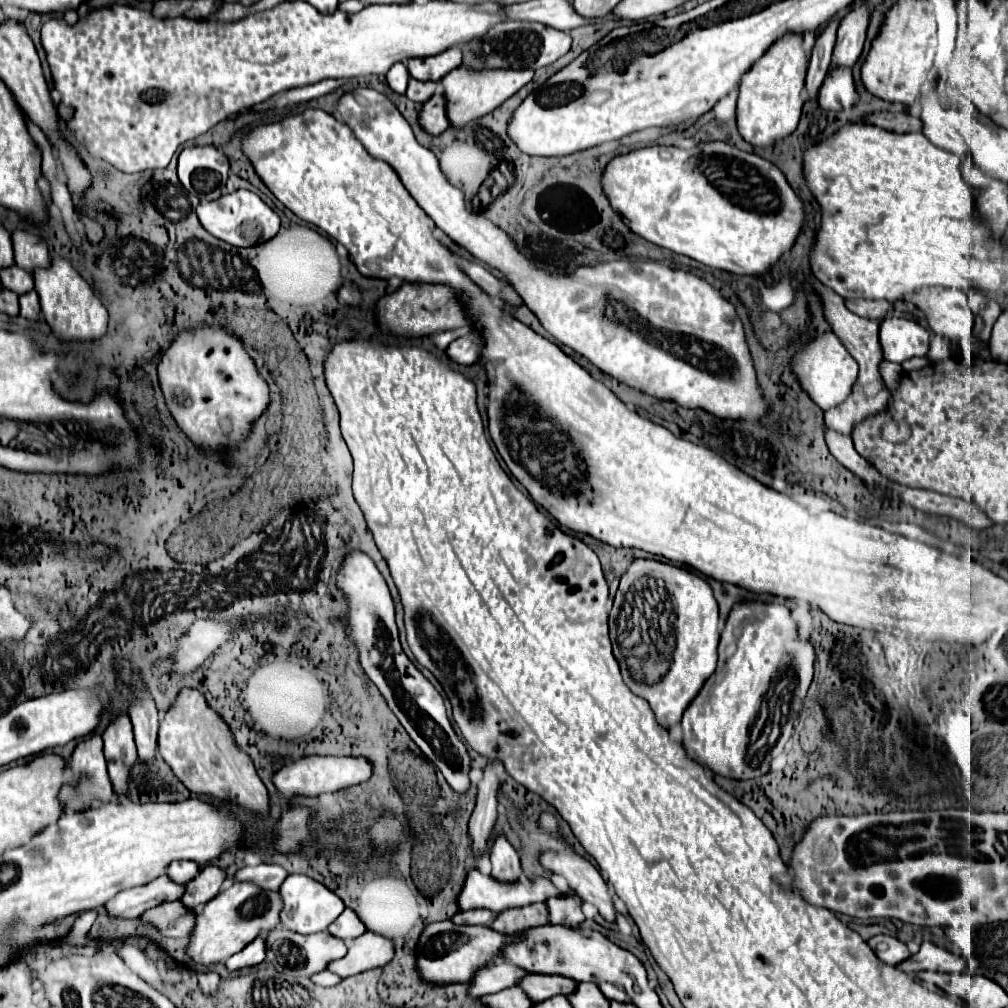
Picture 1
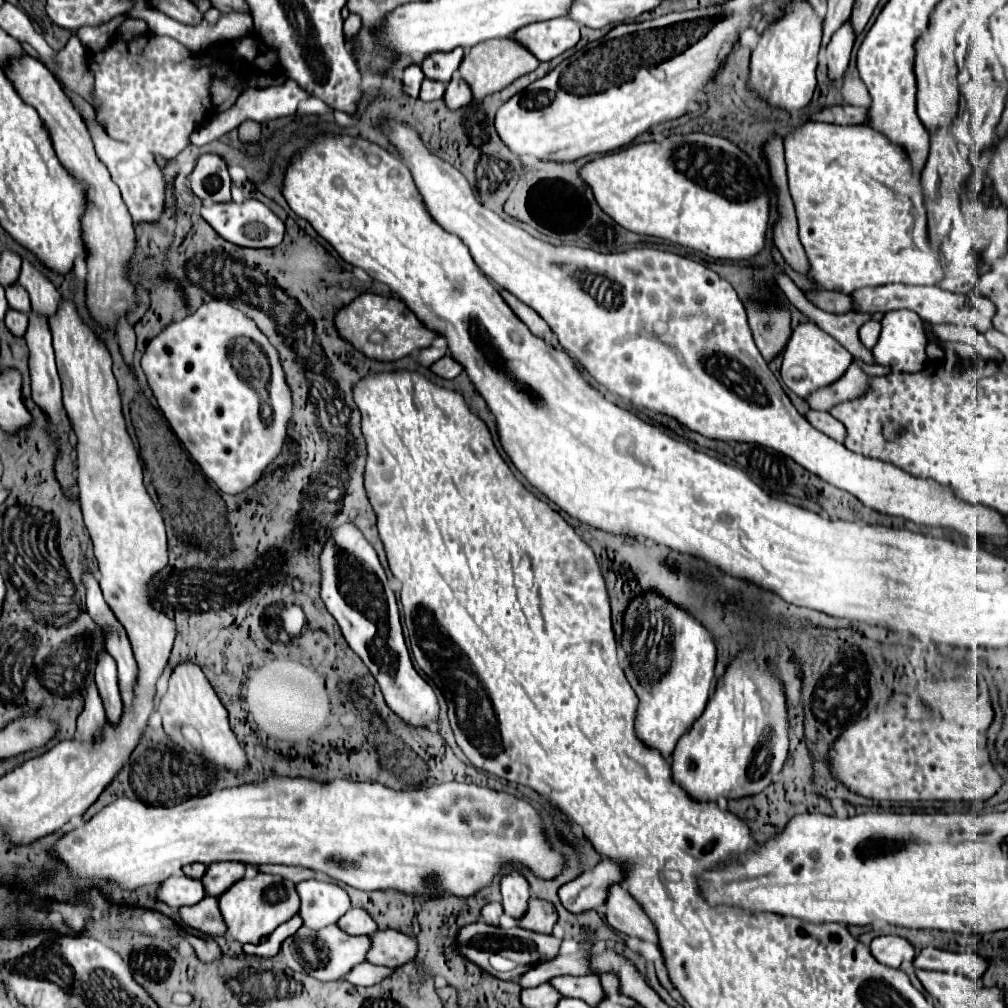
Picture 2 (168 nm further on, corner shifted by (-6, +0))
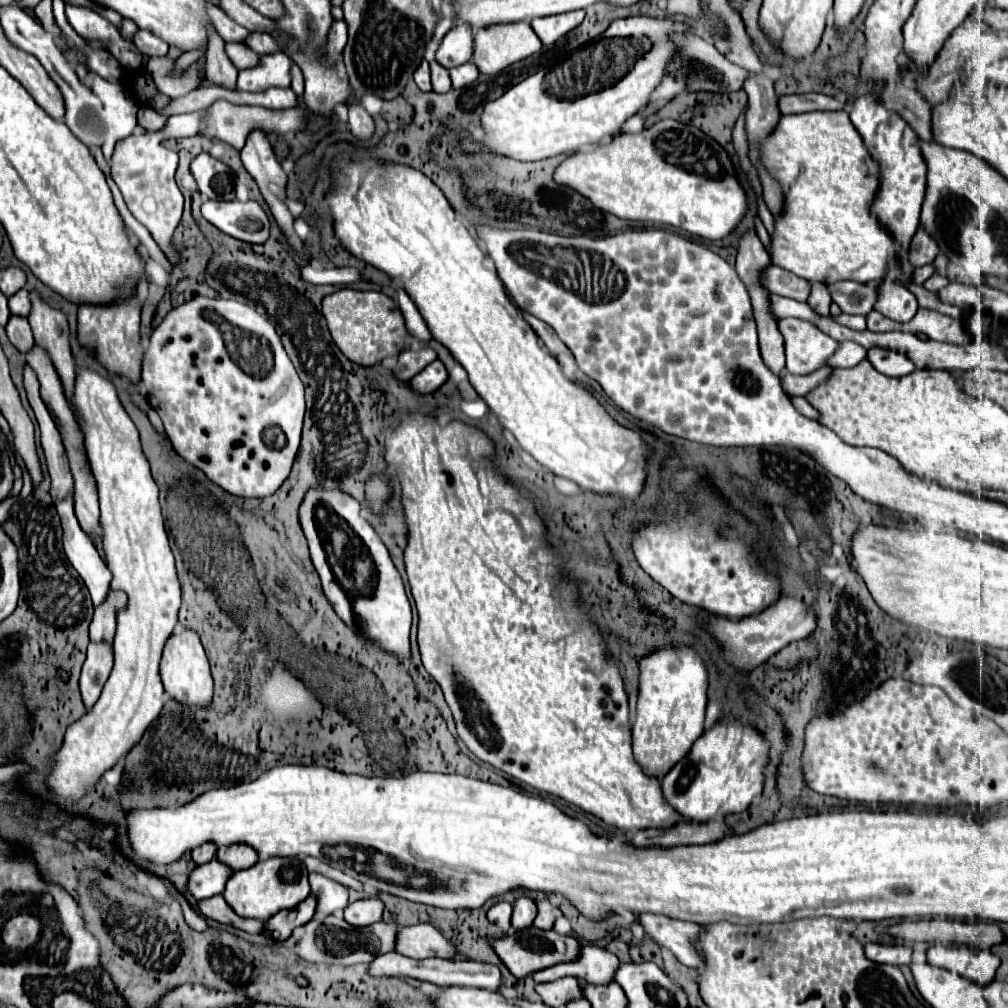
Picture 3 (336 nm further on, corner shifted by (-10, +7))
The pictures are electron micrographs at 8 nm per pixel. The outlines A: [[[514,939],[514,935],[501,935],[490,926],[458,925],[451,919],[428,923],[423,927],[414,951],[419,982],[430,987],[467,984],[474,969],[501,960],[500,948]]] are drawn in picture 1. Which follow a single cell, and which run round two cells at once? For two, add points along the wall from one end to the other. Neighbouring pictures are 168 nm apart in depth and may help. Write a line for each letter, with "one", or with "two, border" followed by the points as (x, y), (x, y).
A: one

